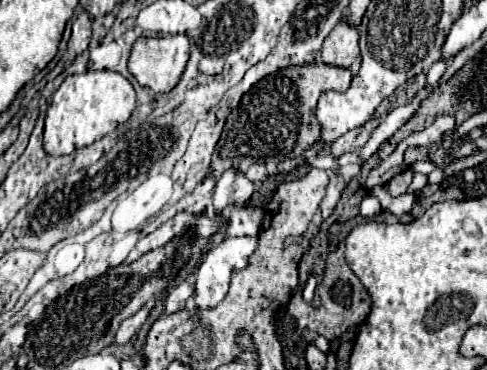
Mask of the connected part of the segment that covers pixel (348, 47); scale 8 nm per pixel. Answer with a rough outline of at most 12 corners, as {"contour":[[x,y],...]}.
{"contour":[[342,18],[324,40],[322,62],[360,68],[358,28]]}

